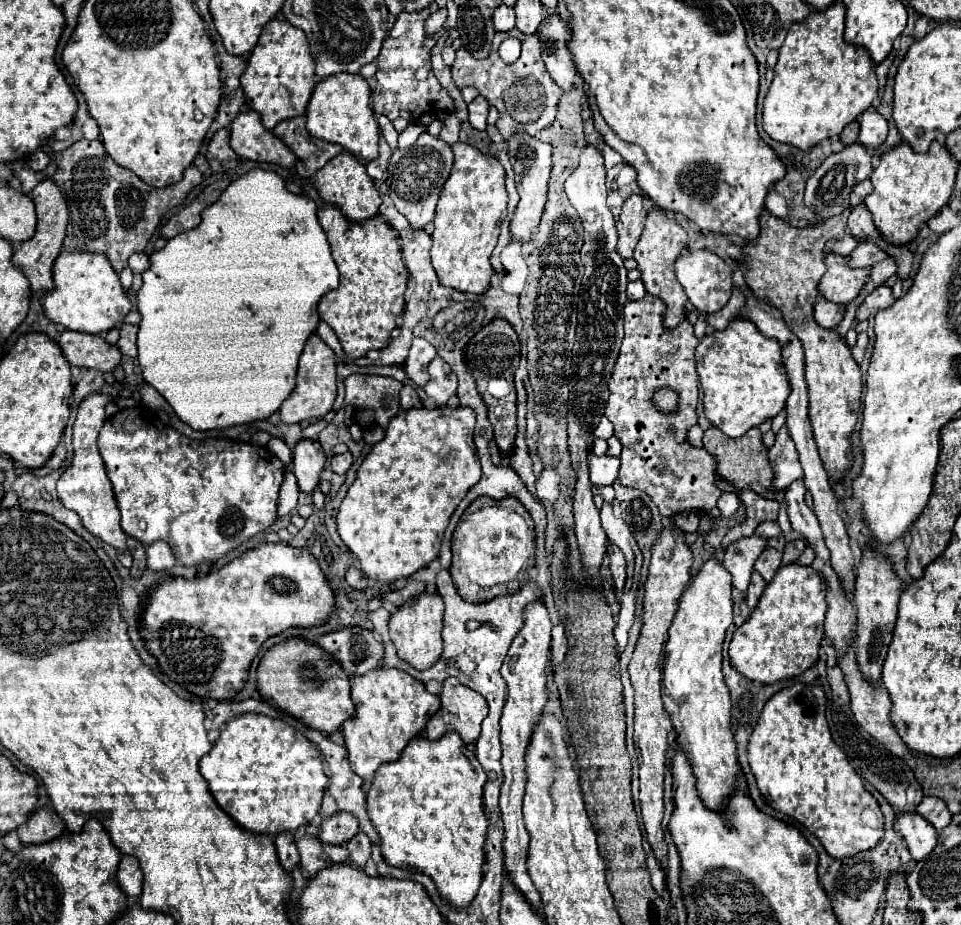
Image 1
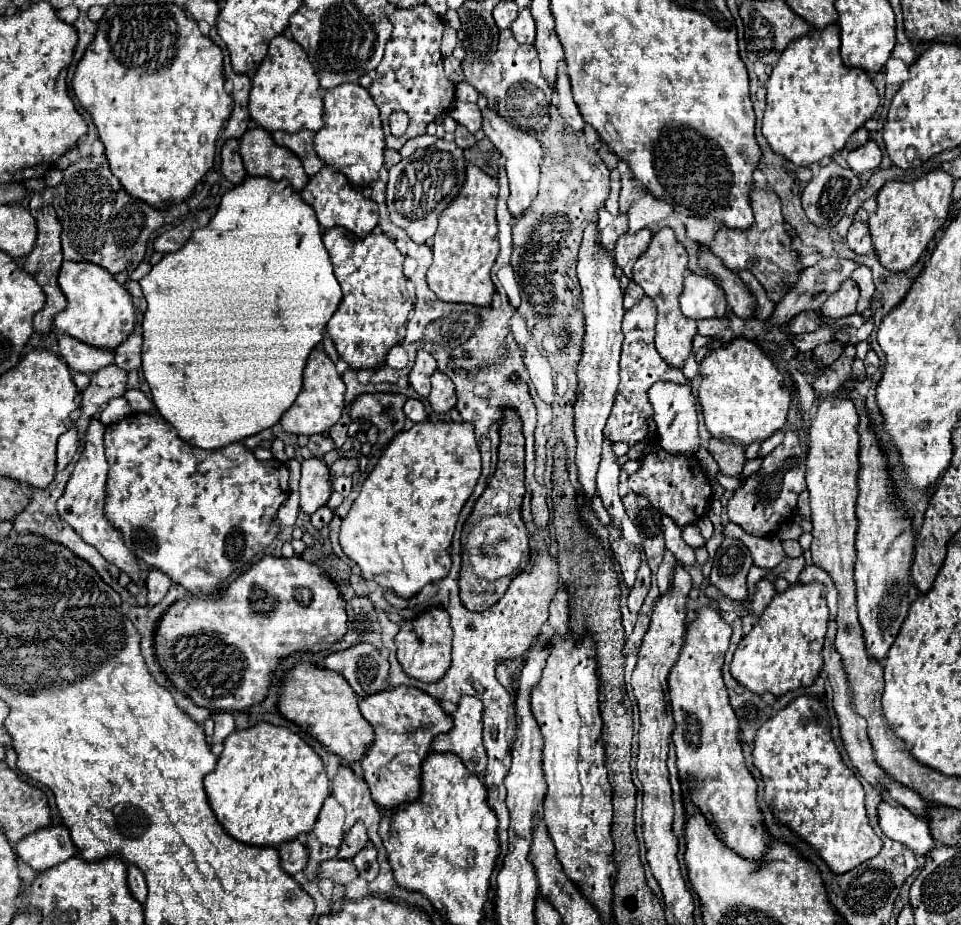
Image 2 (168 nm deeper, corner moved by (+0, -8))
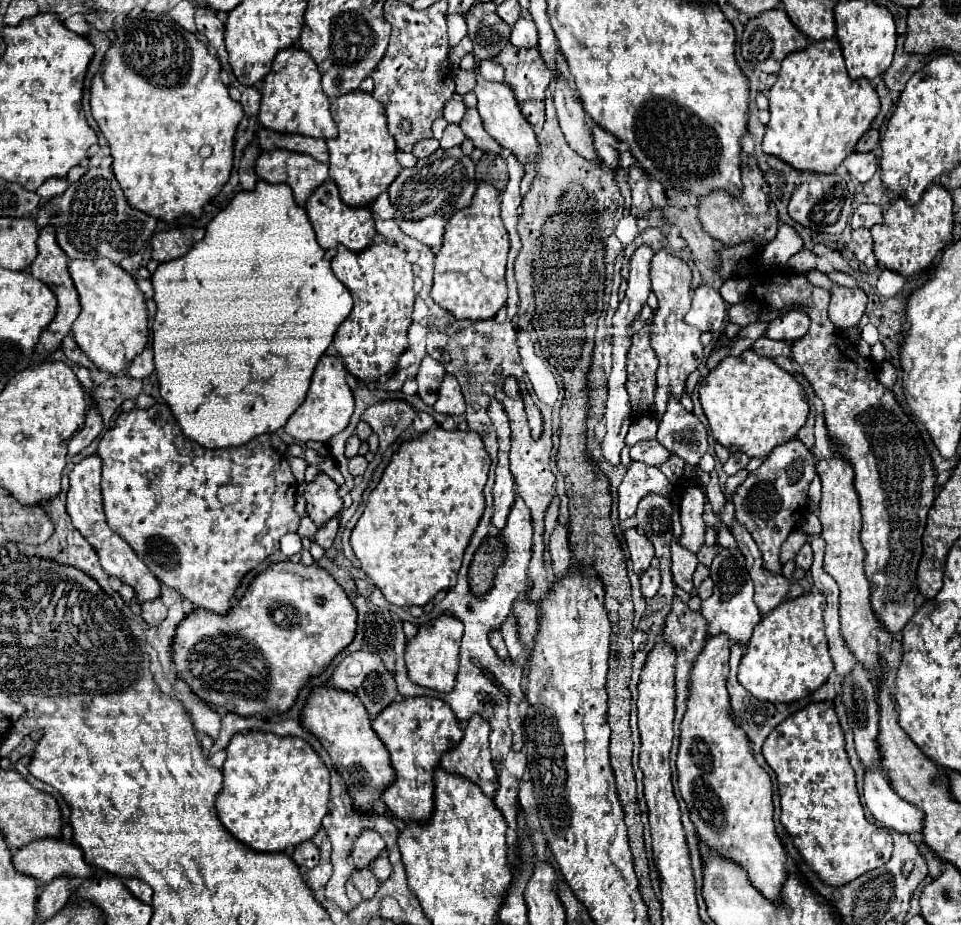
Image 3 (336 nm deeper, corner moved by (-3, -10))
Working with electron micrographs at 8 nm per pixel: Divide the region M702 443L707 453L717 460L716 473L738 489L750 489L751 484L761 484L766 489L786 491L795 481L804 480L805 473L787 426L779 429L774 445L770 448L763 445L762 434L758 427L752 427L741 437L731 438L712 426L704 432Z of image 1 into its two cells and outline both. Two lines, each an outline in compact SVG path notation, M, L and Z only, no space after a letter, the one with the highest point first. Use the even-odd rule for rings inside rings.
M712 426L704 432L702 443L707 453L717 460L716 473L733 483L738 489L750 489L751 484L761 484L771 489L773 469L768 461L768 448L763 445L762 434L758 427L752 427L741 437L726 437L717 427Z
M787 426L776 434L774 445L768 448L768 461L773 469L772 490L786 491L797 480L804 480L799 455Z

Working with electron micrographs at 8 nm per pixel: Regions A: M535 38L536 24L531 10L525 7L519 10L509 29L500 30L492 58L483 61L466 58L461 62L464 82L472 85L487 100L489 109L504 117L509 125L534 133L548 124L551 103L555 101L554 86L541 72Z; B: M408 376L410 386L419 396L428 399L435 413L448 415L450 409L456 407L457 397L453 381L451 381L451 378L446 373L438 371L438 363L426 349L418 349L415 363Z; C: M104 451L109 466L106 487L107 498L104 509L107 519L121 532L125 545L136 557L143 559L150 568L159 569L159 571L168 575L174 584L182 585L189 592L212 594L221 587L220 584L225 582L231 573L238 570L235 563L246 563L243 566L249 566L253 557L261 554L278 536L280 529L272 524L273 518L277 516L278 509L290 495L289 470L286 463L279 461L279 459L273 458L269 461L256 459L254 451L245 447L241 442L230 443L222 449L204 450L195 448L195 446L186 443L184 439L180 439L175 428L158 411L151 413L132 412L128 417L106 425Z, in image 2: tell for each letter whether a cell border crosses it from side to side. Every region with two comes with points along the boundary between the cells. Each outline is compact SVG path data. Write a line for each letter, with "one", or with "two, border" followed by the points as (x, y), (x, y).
A: two, border (510, 27), (512, 35), (519, 42), (533, 44)
B: two, border (437, 370), (430, 376), (427, 397)
C: one

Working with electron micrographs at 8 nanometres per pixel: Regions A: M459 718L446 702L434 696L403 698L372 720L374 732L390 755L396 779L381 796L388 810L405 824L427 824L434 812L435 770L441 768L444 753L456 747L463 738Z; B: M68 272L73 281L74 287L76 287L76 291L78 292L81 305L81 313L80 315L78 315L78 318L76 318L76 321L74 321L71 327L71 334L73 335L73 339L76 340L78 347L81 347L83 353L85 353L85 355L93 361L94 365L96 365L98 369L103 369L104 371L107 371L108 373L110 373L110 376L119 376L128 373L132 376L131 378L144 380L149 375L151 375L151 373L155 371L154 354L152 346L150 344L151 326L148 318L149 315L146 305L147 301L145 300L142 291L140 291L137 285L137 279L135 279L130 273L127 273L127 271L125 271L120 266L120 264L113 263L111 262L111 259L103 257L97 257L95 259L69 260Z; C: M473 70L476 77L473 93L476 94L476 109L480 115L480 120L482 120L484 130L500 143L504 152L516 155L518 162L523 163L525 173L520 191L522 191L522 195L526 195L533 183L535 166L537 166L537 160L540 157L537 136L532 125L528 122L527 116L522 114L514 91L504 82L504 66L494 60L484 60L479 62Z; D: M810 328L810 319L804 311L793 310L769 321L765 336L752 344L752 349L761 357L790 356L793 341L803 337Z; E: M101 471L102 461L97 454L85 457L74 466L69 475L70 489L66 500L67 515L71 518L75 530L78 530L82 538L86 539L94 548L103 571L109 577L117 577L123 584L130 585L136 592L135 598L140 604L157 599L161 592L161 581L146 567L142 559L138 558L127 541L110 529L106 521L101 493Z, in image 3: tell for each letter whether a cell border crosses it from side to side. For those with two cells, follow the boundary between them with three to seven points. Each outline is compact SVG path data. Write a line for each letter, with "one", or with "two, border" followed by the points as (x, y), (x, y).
A: one
B: two, border (149, 342), (145, 349), (131, 361), (126, 369), (127, 372)
C: two, border (478, 65), (479, 72), (487, 80), (503, 82)
D: two, border (764, 336), (776, 340), (789, 340), (791, 342)
E: one

